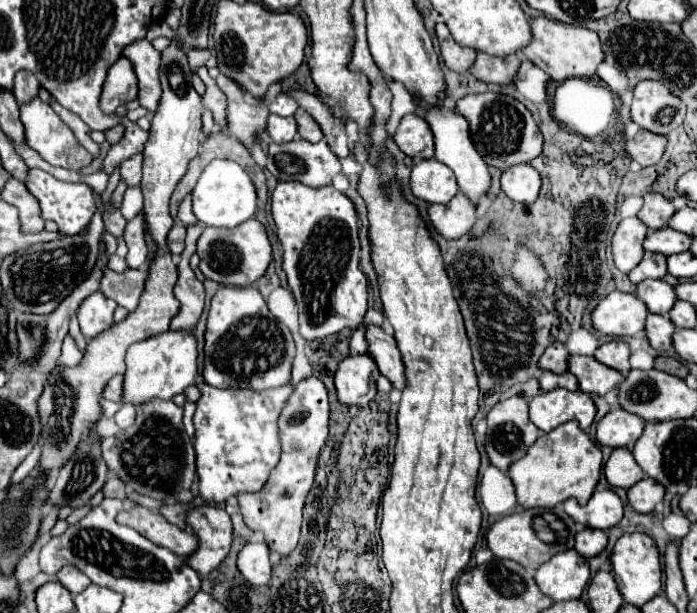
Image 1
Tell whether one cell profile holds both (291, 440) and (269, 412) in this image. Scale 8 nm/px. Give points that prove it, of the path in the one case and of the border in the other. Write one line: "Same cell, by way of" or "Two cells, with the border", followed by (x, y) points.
Two cells, with the border (270, 474), (270, 471), (274, 469), (280, 460), (281, 443), (278, 419), (283, 411), (285, 402), (292, 395), (292, 391), (294, 391), (294, 386)

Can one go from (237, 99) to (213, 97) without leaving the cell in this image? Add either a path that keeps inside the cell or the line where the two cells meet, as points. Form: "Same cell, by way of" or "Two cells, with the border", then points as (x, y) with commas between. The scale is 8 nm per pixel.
Two cells, with the border (215, 77), (218, 89), (228, 99), (228, 107), (226, 107), (228, 125), (226, 128)

